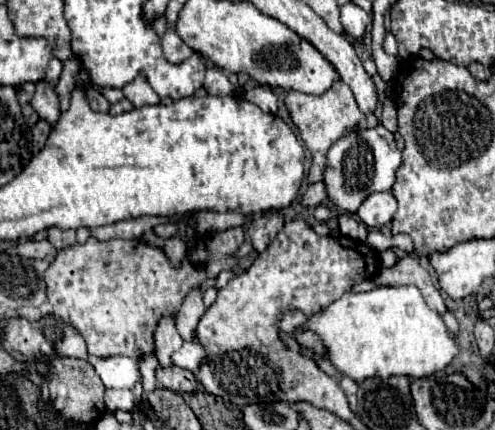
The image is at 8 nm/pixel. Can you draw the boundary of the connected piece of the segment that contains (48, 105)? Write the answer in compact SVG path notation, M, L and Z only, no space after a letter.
M39 81L37 91L31 99L31 107L37 111L39 119L45 119L51 127L55 127L61 111L59 111L59 99L53 91L53 85L47 85L45 81Z

